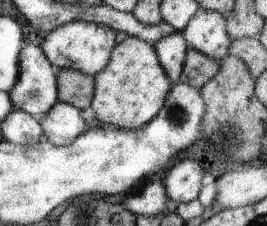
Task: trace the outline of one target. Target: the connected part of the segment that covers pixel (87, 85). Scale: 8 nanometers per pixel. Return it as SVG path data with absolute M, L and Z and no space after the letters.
M61 68L59 73L59 98L81 109L90 107L94 94L94 77L74 69Z

